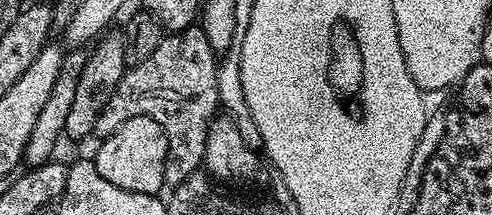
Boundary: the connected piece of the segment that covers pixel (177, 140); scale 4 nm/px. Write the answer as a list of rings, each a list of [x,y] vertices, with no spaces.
[[[192,23],[179,33],[168,32],[159,46],[144,61],[136,61],[124,73],[95,123],[95,133],[108,137],[125,119],[137,115],[151,117],[167,133],[169,181],[172,186],[185,183],[189,175],[200,172],[205,155],[207,128],[217,115],[221,102],[218,91],[217,54],[209,47],[202,28]]]

